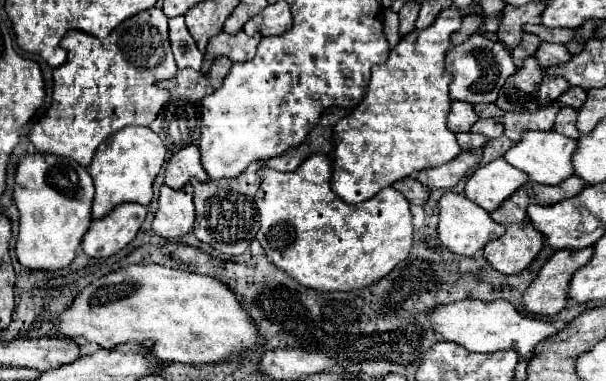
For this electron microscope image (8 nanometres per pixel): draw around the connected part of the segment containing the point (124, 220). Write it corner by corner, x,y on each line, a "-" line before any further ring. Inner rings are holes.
122,204
116,206
102,220
94,220
82,240
82,250
90,258
108,258
120,252
126,244
134,240
144,218
148,214
146,206

